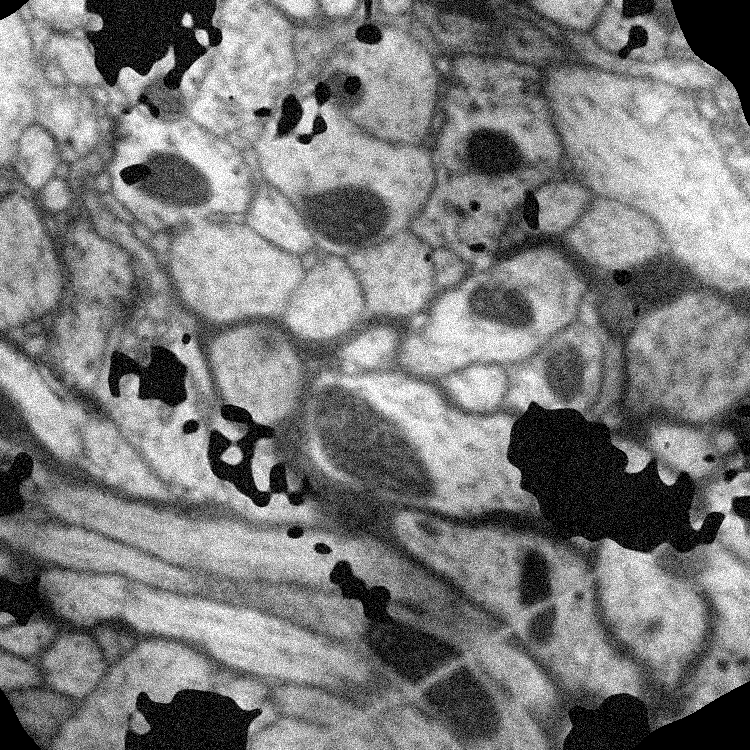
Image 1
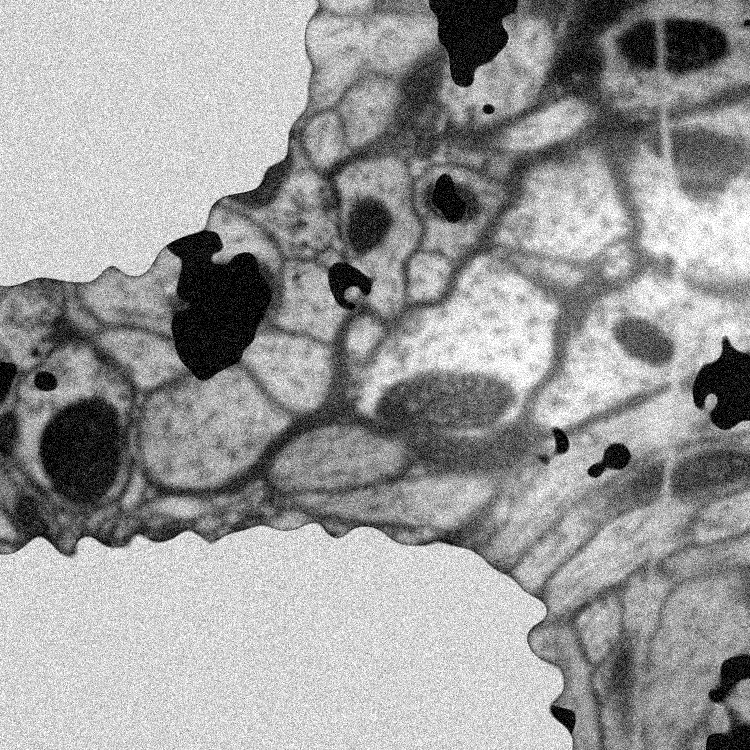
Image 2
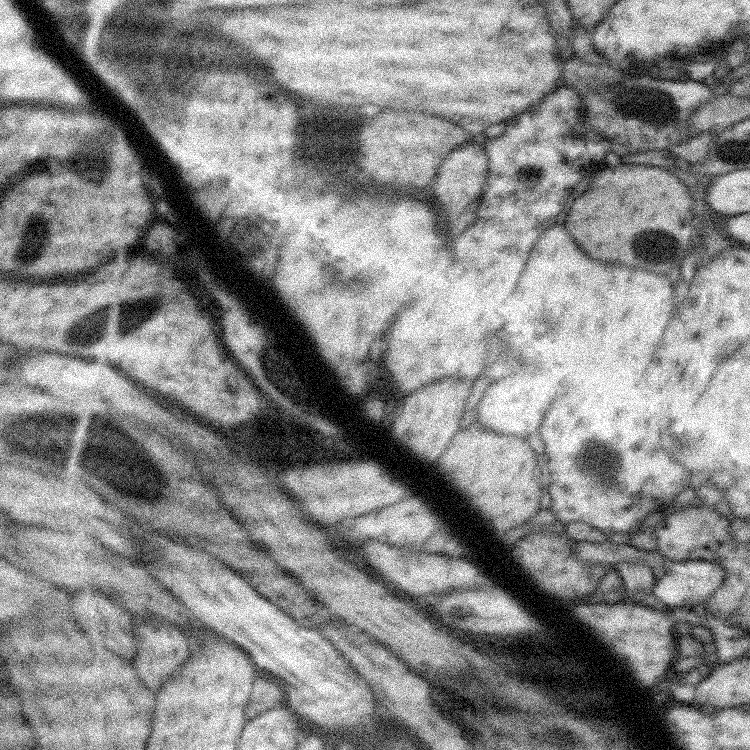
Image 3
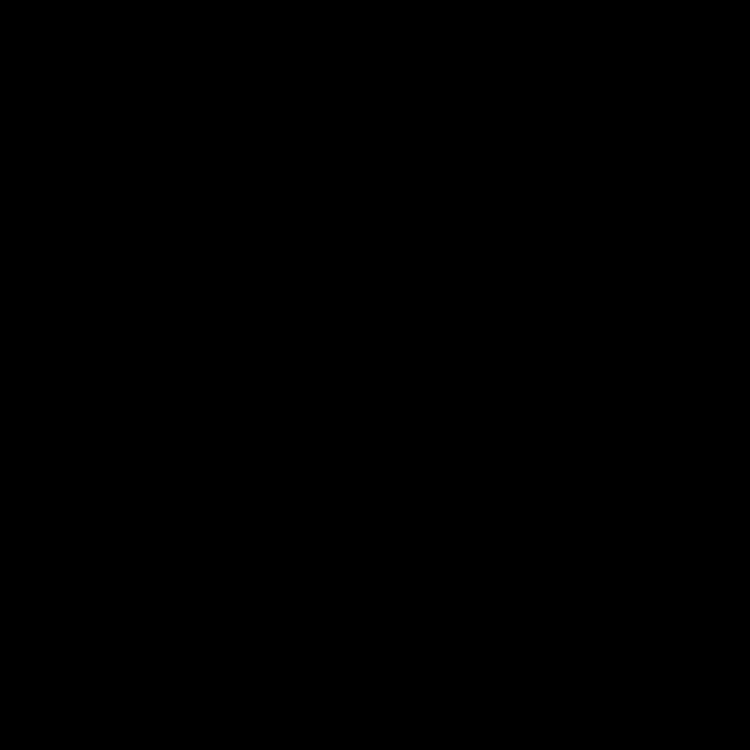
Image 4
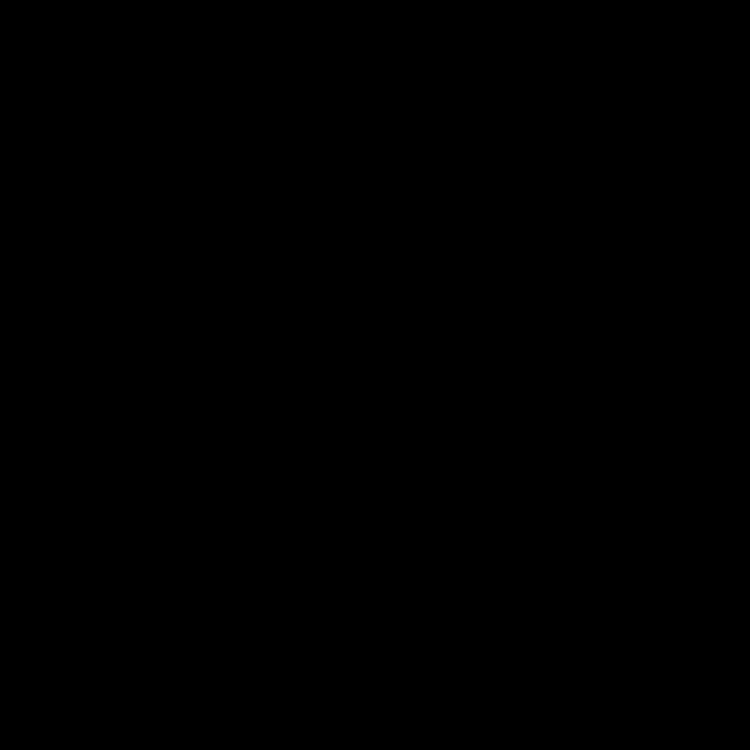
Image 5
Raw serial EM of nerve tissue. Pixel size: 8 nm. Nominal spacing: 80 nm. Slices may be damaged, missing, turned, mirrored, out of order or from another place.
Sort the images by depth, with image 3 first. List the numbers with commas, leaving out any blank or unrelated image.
3, 1, 2

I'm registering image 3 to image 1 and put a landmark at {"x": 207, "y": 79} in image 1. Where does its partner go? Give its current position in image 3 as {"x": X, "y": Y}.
{"x": 716, "y": 375}

